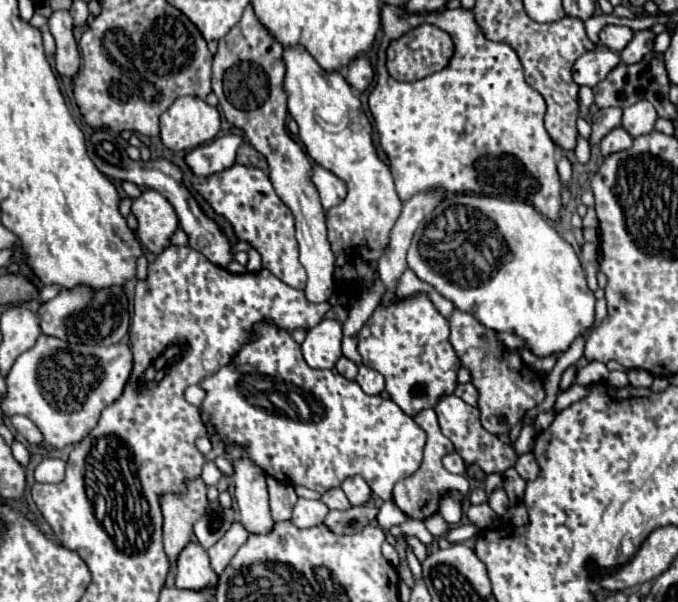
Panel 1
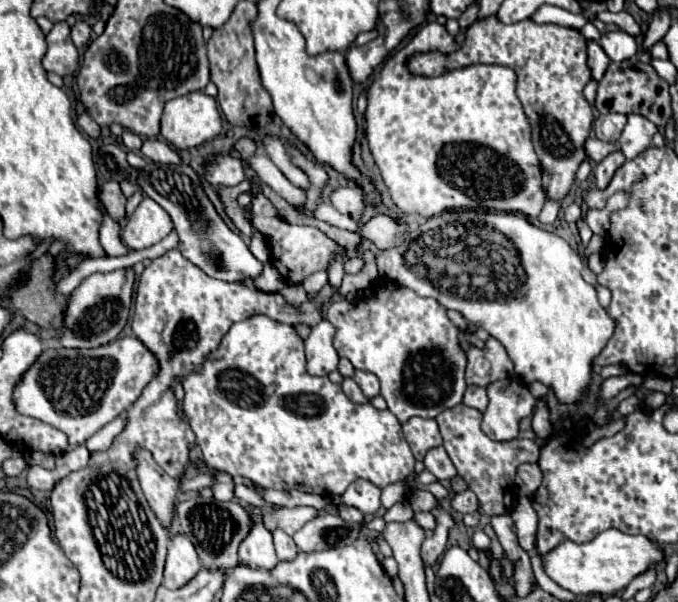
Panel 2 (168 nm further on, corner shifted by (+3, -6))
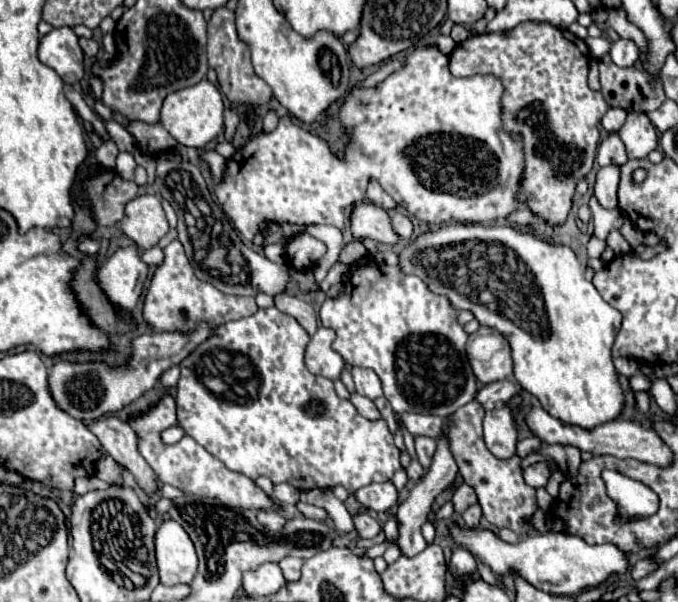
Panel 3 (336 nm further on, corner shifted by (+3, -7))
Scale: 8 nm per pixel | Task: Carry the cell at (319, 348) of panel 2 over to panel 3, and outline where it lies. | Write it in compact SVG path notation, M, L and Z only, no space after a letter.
M319 327L317 333L311 337L307 351L305 351L305 365L313 375L327 377L331 381L339 379L341 371L345 369L343 357L331 349L335 333L327 327Z

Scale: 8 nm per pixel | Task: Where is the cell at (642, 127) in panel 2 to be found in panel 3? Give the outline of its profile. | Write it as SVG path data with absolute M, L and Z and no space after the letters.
M631 113L625 125L619 129L619 137L627 147L629 159L645 159L651 151L659 147L655 127L643 113Z

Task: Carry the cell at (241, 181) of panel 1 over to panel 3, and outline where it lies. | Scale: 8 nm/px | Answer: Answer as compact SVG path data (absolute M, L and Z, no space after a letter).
M301 233L293 239L289 239L287 257L289 257L291 265L297 269L313 267L325 253L327 253L327 245L315 237L311 237L309 233Z

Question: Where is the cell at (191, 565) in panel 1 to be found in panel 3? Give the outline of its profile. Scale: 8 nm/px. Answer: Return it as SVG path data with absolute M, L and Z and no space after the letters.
M161 519L155 531L155 557L163 585L189 585L197 573L197 553L187 531L173 519Z

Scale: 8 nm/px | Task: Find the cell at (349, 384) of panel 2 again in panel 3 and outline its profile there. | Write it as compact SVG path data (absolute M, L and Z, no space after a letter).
M353 393L353 395L351 395L351 403L353 403L355 409L357 409L363 417L367 417L369 421L381 419L381 415L379 415L379 411L377 411L377 407L375 407L375 403L373 403L371 399L361 397L359 393Z

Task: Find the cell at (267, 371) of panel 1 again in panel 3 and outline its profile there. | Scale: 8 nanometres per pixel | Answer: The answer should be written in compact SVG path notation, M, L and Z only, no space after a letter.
M277 307L259 309L251 317L229 321L229 323L217 327L215 333L209 339L205 339L201 345L197 345L197 349L183 359L181 377L179 377L177 393L175 393L179 425L185 429L187 435L191 435L199 445L203 445L213 457L217 457L227 469L243 473L249 479L257 479L259 475L265 475L275 485L277 483L291 483L299 491L307 491L307 489L313 489L313 487L333 489L335 485L343 485L349 493L353 493L353 491L357 491L357 489L361 489L361 487L365 487L365 485L369 485L373 481L391 481L393 473L397 469L401 469L401 463L399 463L399 449L393 443L393 435L387 429L387 423L383 419L379 419L379 423L371 423L369 419L365 419L363 415L357 413L357 409L353 407L351 401L337 397L331 379L325 379L321 375L309 373L305 363L303 363L303 353L305 353L307 343L309 343L307 331L297 323L295 317L291 317L287 313L281 313Z

